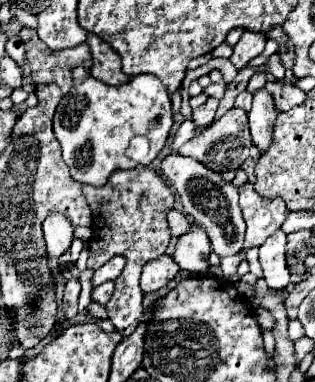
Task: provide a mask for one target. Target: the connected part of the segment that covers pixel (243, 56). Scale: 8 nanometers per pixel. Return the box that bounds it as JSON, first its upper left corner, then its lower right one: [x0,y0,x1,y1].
[230,31,266,69]

